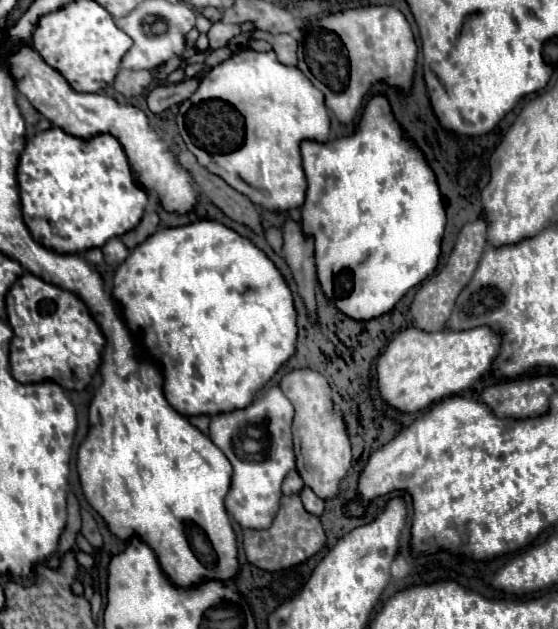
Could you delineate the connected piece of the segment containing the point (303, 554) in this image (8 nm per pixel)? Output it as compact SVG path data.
M283 495L279 511L269 529L245 529L243 531L243 547L247 561L265 571L281 571L303 563L313 557L325 545L325 533L317 515L305 511L299 495Z

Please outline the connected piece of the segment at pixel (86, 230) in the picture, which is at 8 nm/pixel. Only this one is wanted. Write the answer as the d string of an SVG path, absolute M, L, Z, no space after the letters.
M61 127L41 131L27 141L17 163L17 183L23 219L29 231L39 243L57 253L83 253L91 247L103 247L111 237L121 237L141 221L149 201L147 189L135 183L127 155L115 137L95 135L91 139L81 139L65 133Z

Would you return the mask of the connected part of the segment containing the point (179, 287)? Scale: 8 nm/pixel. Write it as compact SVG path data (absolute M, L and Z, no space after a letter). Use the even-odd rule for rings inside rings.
M201 219L201 221L195 221L195 223L183 225L183 227L167 227L167 229L155 231L151 237L147 237L143 243L139 243L115 273L113 299L119 303L119 307L123 311L123 317L127 321L127 327L139 339L143 349L147 349L149 355L155 361L161 357L163 375L165 375L165 383L163 383L165 397L171 403L171 407L177 409L185 417L191 417L191 415L217 415L217 413L229 413L229 411L235 411L235 409L245 409L247 405L251 405L255 393L295 353L295 345L297 345L297 311L295 311L295 303L293 303L293 293L291 293L289 285L285 283L279 267L265 255L265 251L261 251L247 237L239 235L231 227L227 227L219 221L213 221L213 219Z

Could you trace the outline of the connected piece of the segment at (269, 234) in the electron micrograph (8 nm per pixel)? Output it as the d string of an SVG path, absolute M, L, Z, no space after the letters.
M267 225L265 227L265 239L269 241L269 245L281 253L281 247L283 247L283 239L281 239L281 229L279 227L273 227L273 225Z

